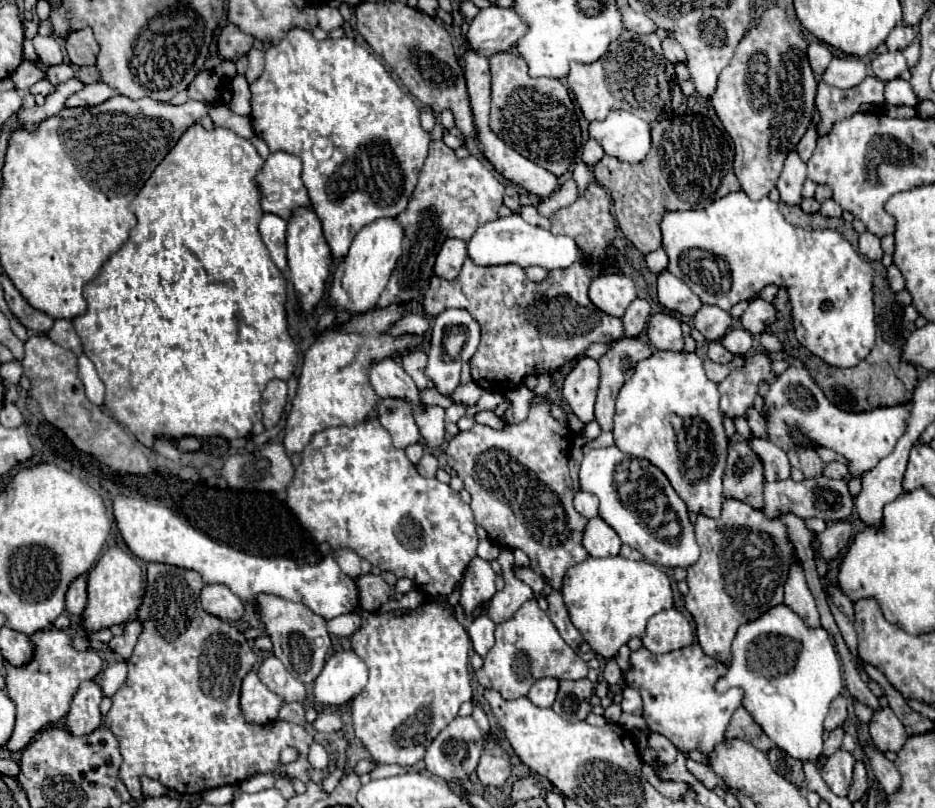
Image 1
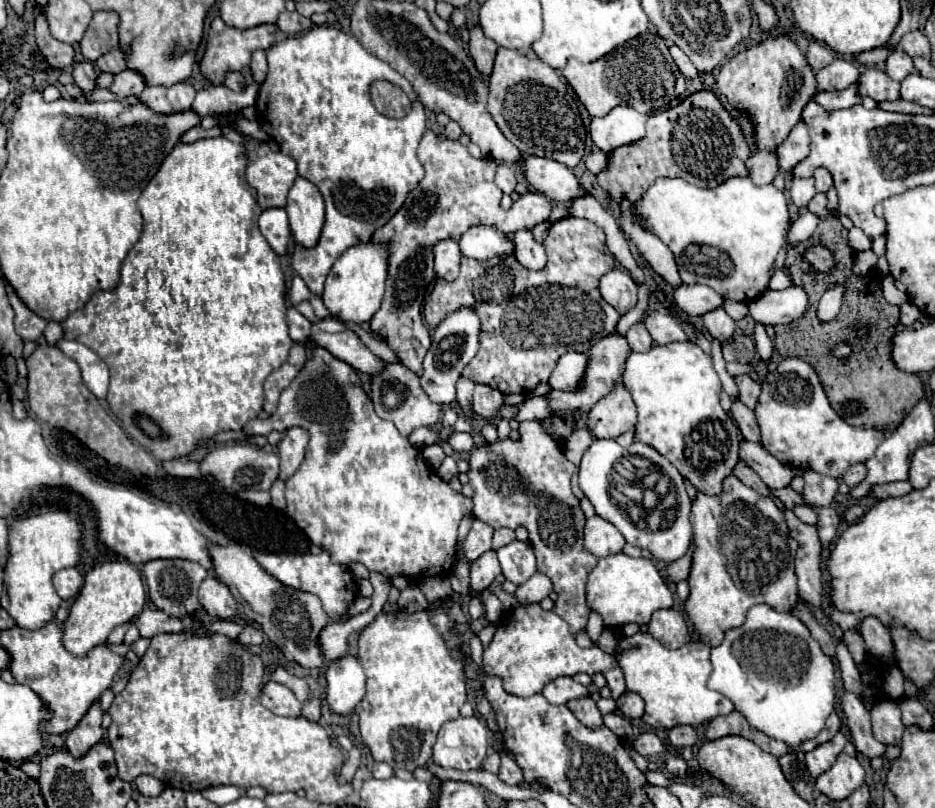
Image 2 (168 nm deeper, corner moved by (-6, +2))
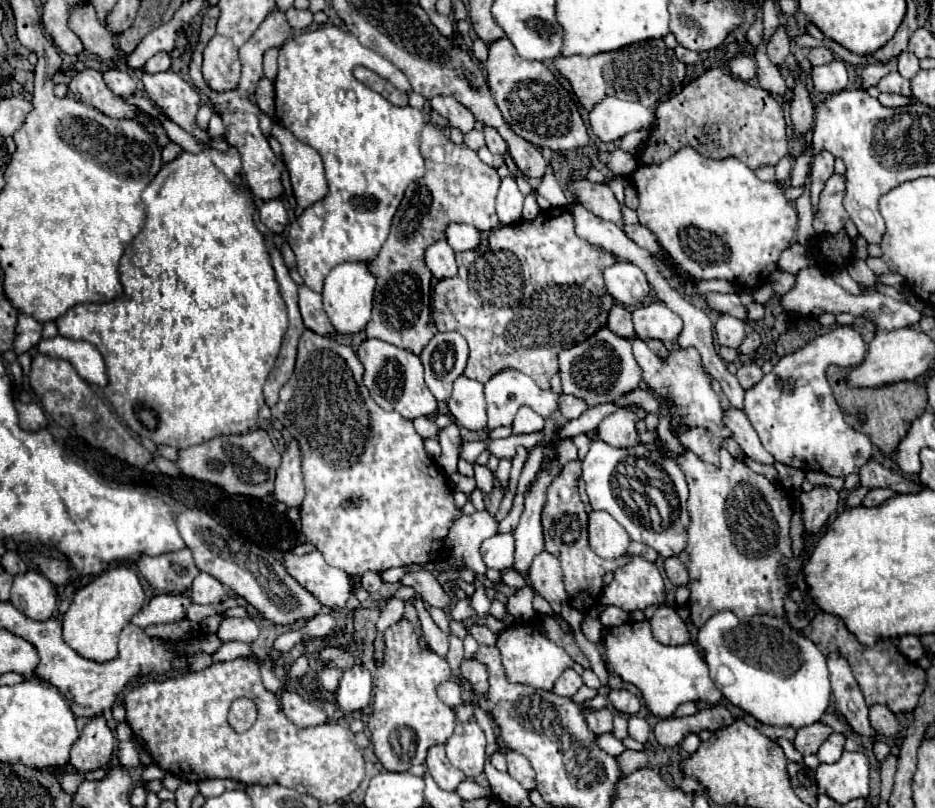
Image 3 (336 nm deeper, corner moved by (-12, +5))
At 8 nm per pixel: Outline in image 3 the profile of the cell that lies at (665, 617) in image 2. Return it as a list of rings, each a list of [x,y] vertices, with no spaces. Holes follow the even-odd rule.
[[[660,606],[650,618],[650,626],[654,640],[658,640],[660,644],[680,646],[690,642],[690,634],[684,620],[670,606]]]

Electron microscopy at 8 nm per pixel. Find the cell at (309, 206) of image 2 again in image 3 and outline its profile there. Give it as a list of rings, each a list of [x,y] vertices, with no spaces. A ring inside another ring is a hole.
[[[274,124],[272,134],[282,146],[284,162],[288,166],[290,182],[294,188],[294,196],[298,200],[296,214],[300,214],[302,208],[318,202],[328,192],[322,156],[308,144],[294,138],[294,134],[280,124]]]

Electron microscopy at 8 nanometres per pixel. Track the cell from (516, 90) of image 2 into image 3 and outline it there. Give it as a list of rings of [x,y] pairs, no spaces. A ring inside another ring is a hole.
[[[500,38],[490,44],[486,78],[504,120],[518,136],[522,136],[530,144],[548,148],[552,152],[574,150],[588,144],[588,132],[580,118],[578,106],[562,88],[554,72],[544,62],[520,58],[508,38]]]

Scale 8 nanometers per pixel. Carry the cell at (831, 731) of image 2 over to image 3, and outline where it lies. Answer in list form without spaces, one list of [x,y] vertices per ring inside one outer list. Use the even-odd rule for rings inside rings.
[[[816,722],[812,726],[806,726],[806,728],[800,728],[796,738],[794,738],[794,748],[802,754],[802,756],[808,756],[808,754],[816,754],[820,744],[832,734],[832,728],[822,724],[822,722]]]

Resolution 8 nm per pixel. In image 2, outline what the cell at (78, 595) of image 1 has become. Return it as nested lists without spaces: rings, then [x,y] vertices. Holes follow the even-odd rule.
[[[70,567],[68,571],[58,571],[58,573],[56,573],[54,587],[56,587],[58,595],[68,601],[68,599],[74,599],[74,597],[82,591],[82,587],[84,587],[84,577],[82,577],[74,567]]]

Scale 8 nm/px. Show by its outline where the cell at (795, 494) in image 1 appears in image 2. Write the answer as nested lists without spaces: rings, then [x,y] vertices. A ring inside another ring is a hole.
[[[744,441],[740,445],[740,459],[744,459],[770,489],[784,489],[792,481],[792,469],[780,463],[758,443]]]

